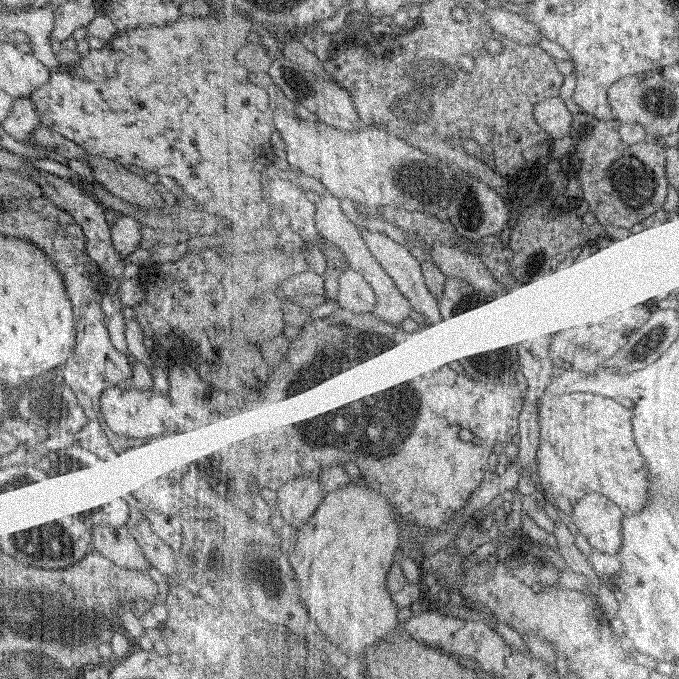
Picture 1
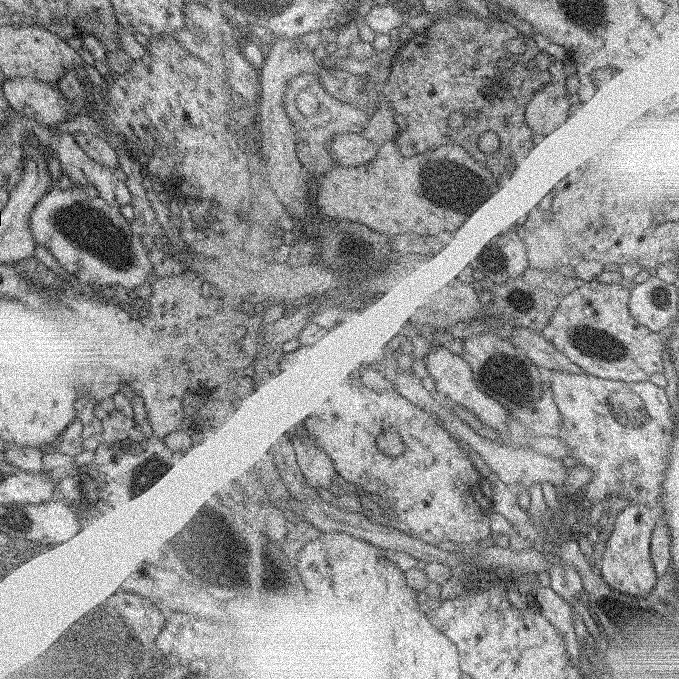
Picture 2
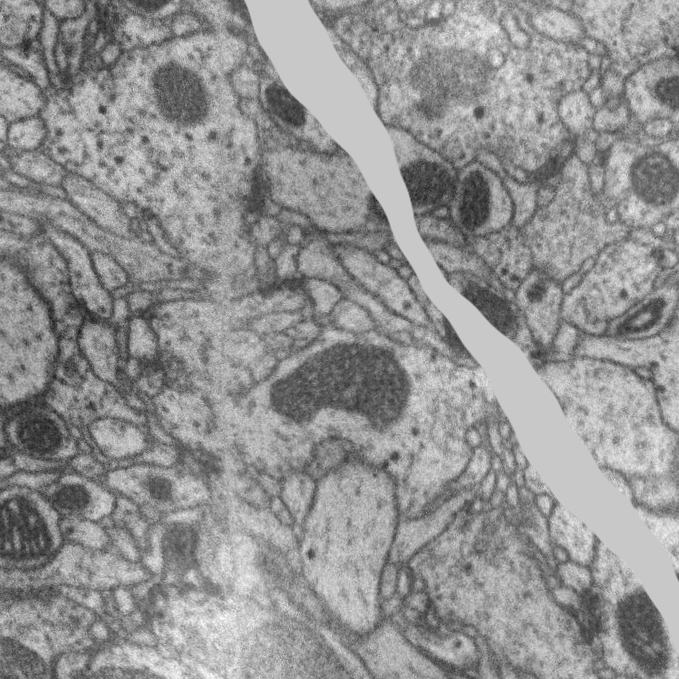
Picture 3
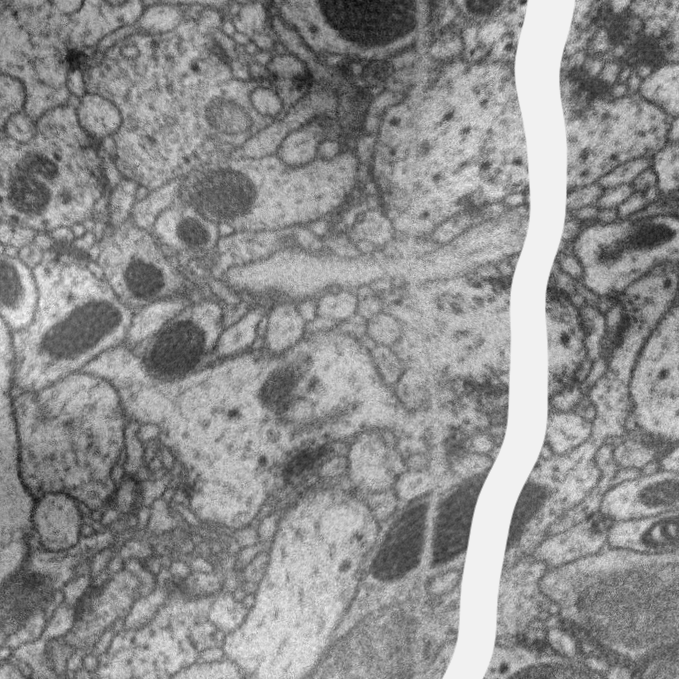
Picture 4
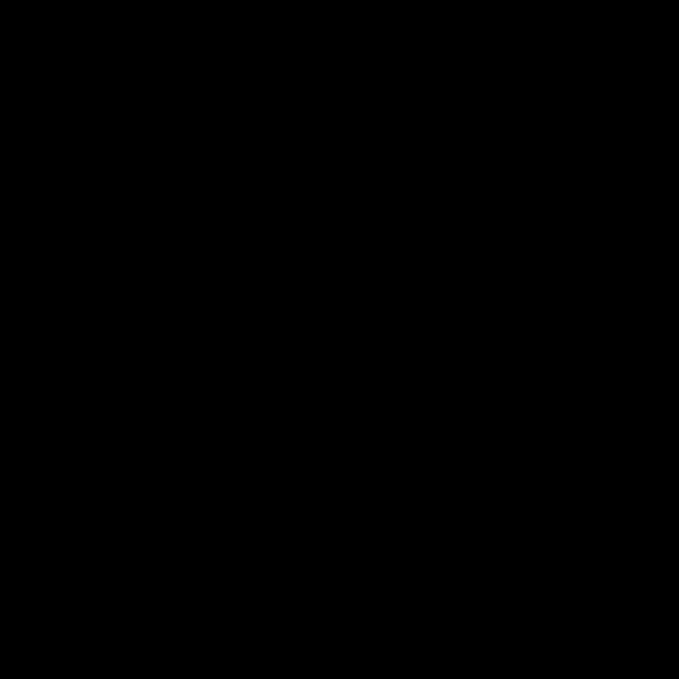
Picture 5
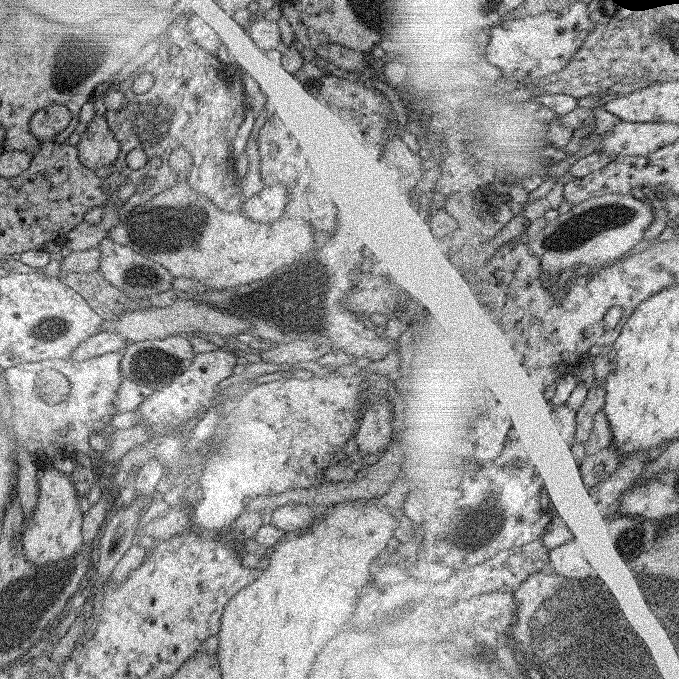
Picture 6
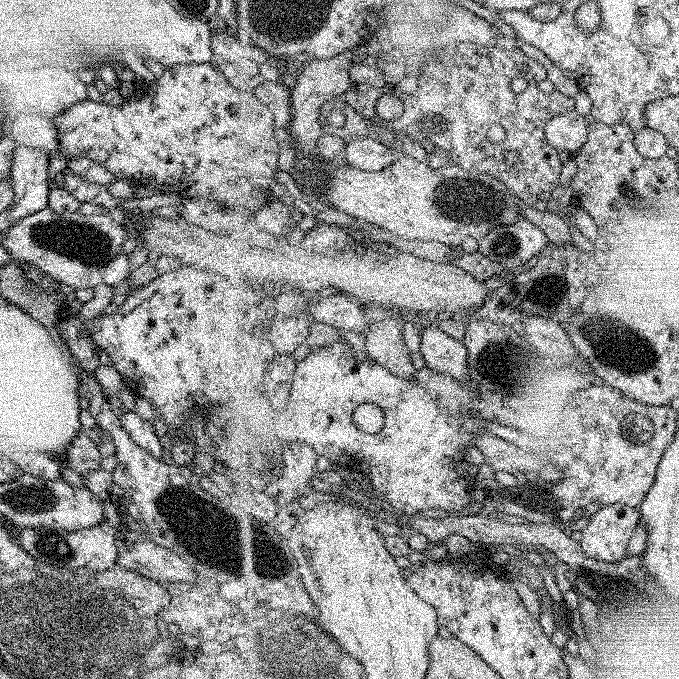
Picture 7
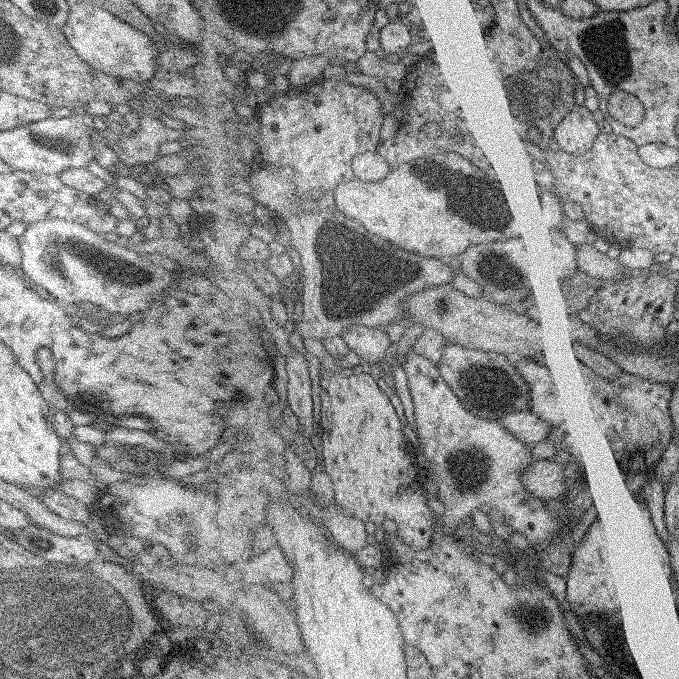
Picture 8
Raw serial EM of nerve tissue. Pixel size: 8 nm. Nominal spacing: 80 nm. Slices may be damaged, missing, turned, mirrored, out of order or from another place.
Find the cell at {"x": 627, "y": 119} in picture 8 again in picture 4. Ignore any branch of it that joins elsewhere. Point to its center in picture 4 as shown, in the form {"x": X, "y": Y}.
{"x": 51, "y": 183}

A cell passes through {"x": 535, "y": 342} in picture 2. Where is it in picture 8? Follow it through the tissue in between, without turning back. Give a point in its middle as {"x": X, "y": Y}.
{"x": 599, "y": 364}

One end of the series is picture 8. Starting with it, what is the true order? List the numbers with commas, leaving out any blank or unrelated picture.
8, 6, 2, 7, 4, 1, 3

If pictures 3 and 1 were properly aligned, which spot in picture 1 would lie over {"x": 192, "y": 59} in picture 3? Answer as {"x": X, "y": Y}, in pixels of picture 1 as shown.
{"x": 197, "y": 35}

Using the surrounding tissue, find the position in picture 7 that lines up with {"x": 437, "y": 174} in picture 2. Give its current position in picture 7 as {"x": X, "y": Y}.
{"x": 462, "y": 188}

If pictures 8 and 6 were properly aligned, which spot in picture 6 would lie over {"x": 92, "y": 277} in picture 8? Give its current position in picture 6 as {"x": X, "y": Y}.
{"x": 574, "y": 247}

